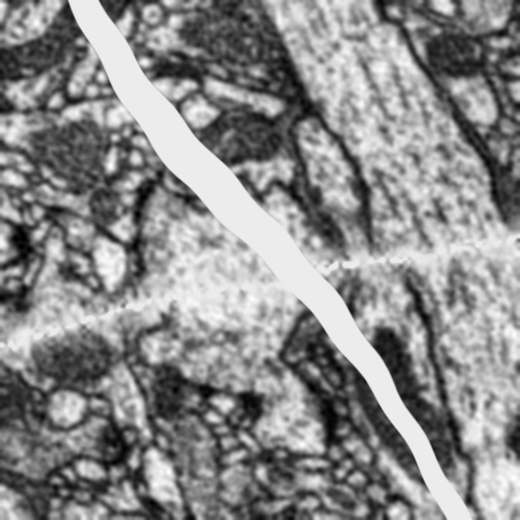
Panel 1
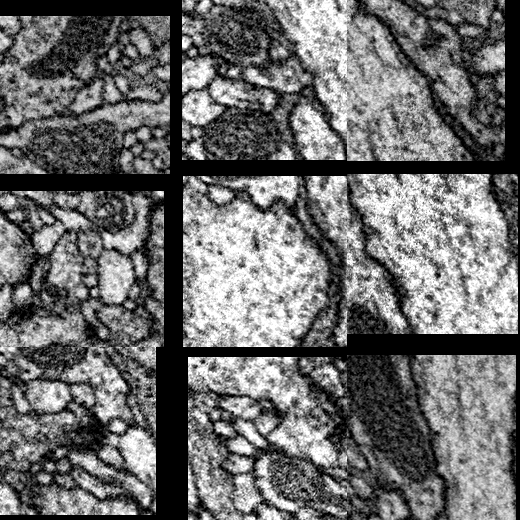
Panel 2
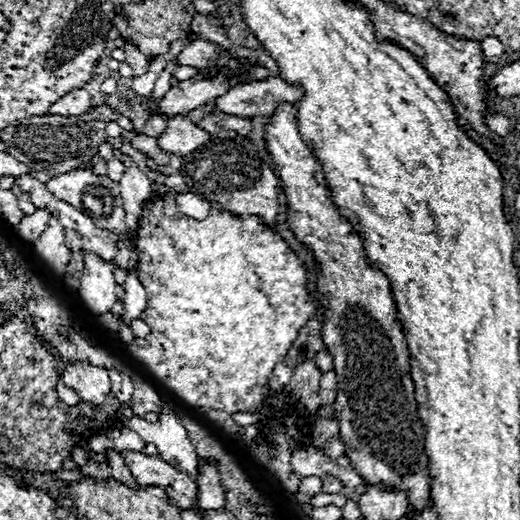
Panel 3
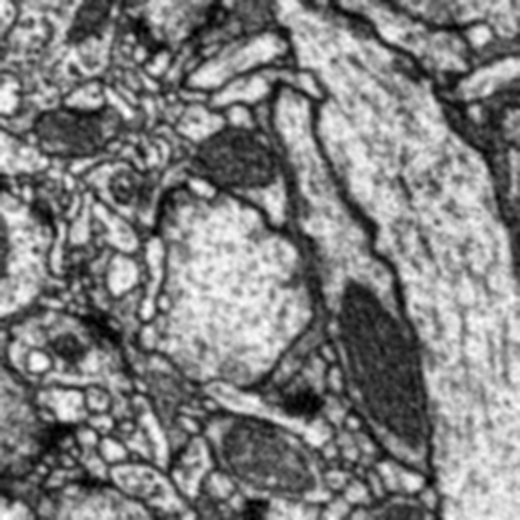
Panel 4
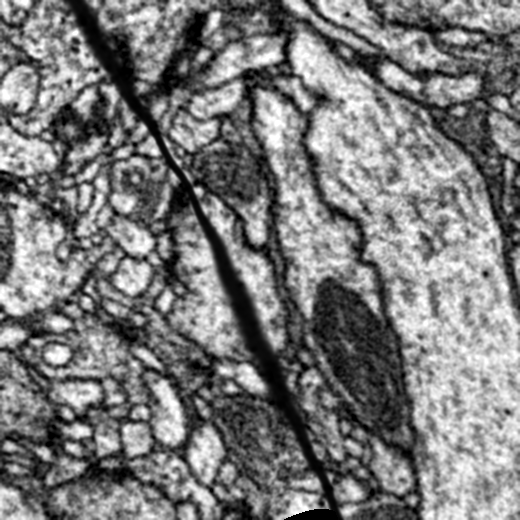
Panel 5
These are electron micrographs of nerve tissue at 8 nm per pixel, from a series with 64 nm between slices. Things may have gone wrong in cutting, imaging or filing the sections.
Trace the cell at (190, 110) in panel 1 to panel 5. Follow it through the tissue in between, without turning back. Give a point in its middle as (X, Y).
(189, 134)

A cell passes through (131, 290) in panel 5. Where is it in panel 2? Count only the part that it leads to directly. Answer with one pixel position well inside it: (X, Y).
(117, 273)

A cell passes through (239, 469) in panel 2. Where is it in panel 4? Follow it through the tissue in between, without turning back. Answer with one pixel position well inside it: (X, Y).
(187, 470)

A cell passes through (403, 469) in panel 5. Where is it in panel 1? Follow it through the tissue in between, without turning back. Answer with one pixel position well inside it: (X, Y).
(398, 513)

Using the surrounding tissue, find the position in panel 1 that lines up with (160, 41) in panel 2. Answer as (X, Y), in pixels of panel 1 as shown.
(171, 18)

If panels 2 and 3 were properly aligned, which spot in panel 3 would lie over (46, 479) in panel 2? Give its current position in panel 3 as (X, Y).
(84, 478)

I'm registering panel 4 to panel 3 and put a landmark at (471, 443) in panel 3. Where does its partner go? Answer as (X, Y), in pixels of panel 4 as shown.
(479, 442)

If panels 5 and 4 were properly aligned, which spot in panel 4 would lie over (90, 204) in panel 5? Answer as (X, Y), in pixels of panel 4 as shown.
(83, 207)

